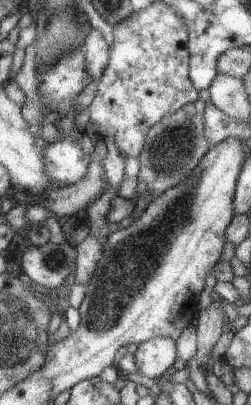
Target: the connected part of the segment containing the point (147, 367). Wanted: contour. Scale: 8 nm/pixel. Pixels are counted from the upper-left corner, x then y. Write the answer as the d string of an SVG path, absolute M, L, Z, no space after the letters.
M168 337L146 339L133 353L137 372L153 379L162 376L175 358L175 341Z

